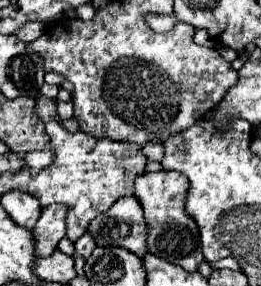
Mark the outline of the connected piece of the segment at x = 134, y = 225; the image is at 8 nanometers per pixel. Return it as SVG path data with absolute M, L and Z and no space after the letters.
M121 197L109 211L97 215L87 229L95 243L101 247L123 247L143 259L145 251L145 219L139 201L131 197Z

